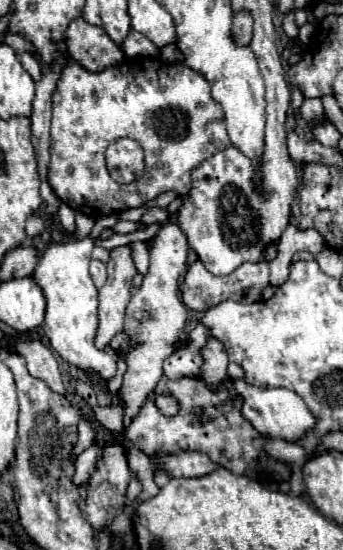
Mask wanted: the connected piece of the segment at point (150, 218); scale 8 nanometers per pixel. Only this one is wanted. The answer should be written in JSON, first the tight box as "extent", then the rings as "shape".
{"extent":[142,207,168,225],"shape":[[[152,207],[152,209],[148,209],[144,215],[142,215],[142,223],[146,223],[146,225],[150,225],[150,223],[162,223],[164,219],[168,219],[168,213],[166,213],[166,209],[156,209],[156,207]]]}

